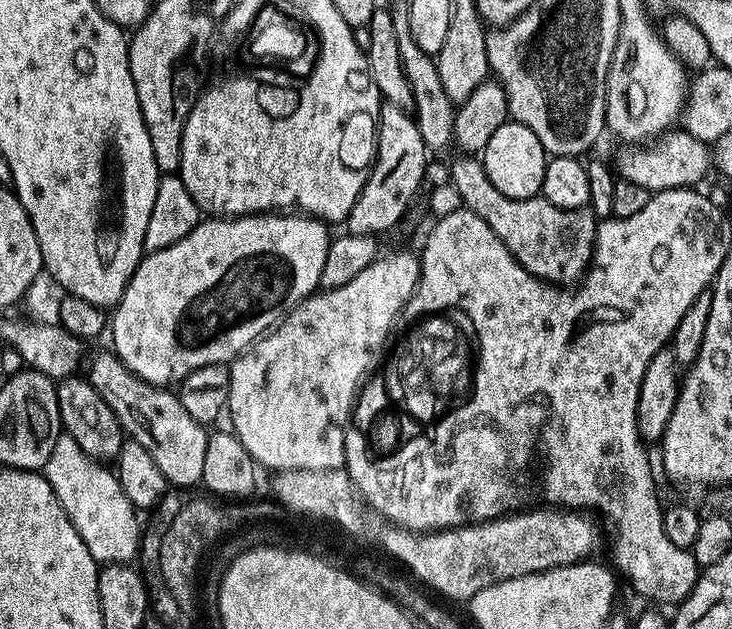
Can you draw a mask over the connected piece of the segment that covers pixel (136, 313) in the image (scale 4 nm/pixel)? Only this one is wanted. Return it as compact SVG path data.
M257 214L255 216L233 216L231 218L204 218L190 234L186 234L178 242L161 248L156 252L148 252L134 270L119 304L115 305L110 316L110 336L112 332L111 351L131 370L135 376L157 386L176 386L198 366L211 364L228 364L241 352L256 343L273 326L280 323L301 300L313 295L320 288L322 265L326 263L326 250L330 243L329 225L307 214Z

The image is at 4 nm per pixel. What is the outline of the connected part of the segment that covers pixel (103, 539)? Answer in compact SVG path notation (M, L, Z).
M61 434L42 474L50 482L62 510L66 510L74 530L78 530L97 565L126 564L137 559L142 522L136 518L137 509L133 508L130 498L126 498L111 467L87 456L72 436Z

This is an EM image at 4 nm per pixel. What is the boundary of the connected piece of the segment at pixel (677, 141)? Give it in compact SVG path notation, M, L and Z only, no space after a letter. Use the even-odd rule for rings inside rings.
M669 130L663 133L659 142L652 142L647 146L621 148L624 149L616 156L617 169L615 168L619 179L629 180L637 186L646 186L646 190L653 194L665 192L668 188L690 188L699 185L699 180L707 174L708 168L710 172L714 164L709 145L703 144L683 130Z

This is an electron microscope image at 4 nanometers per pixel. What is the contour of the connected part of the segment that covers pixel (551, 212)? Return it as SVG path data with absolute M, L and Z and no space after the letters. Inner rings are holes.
M464 154L459 158L461 160L450 164L450 183L458 190L458 194L462 194L463 207L469 212L478 214L478 218L482 218L482 222L486 222L486 226L490 226L490 230L494 230L494 234L502 238L506 250L514 254L516 261L530 275L538 277L539 280L545 280L548 284L575 285L588 271L592 263L592 249L596 246L598 217L592 212L591 207L566 210L554 206L554 202L550 202L542 194L530 198L510 198L502 194L498 186L494 186L494 182L490 182L483 163L475 155Z

